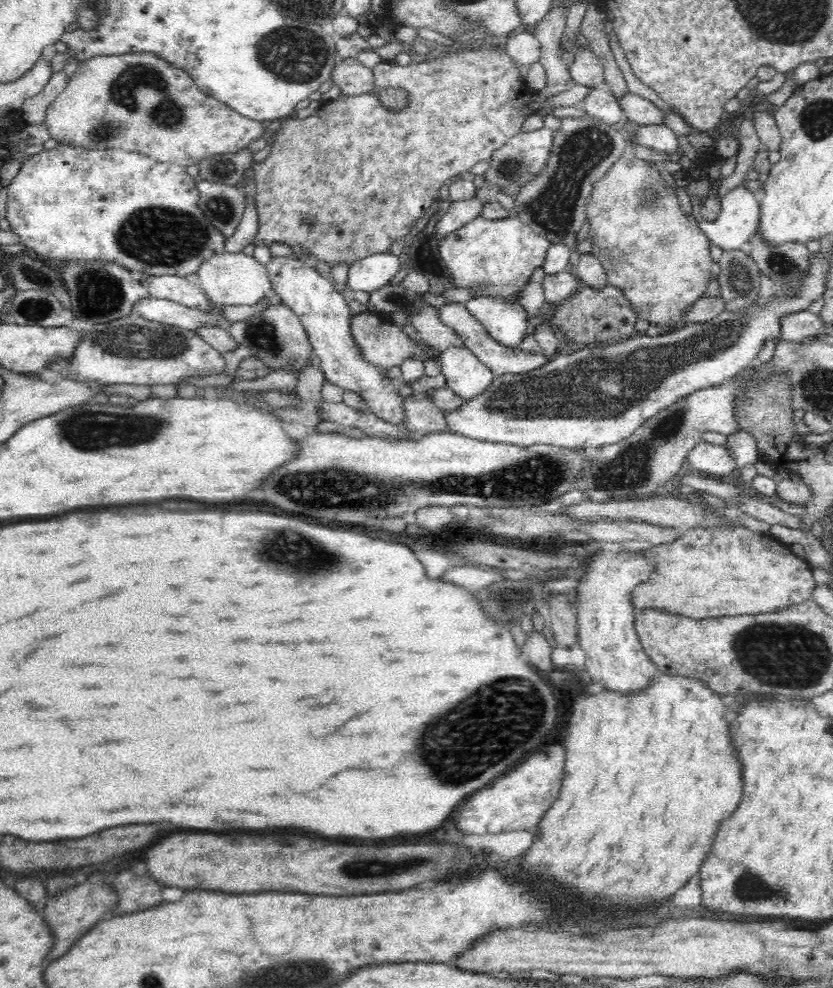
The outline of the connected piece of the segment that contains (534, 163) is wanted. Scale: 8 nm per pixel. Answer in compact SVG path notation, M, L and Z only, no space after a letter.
M548 127L531 132L520 132L514 135L508 144L497 148L488 160L487 171L483 174L484 184L495 186L496 190L502 190L506 194L515 198L519 195L519 190L530 182L534 176L538 175L547 163L550 162L552 142L555 139L555 132Z

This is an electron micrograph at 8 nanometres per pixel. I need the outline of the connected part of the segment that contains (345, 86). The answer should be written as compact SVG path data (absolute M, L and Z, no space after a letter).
M348 57L339 60L335 66L331 79L342 90L342 95L356 96L356 94L372 93L375 88L373 69L364 67L356 58Z

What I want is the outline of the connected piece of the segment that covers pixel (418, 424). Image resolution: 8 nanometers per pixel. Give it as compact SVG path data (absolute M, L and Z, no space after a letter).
M413 393L404 400L406 400L407 420L404 423L398 423L401 428L408 428L411 433L421 436L451 432L445 410L437 407L430 397Z

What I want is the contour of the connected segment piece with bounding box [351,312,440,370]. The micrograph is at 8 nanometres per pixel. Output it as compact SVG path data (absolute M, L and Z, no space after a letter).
M365 312L354 315L351 318L351 331L355 336L356 343L363 351L363 356L372 364L378 365L380 369L387 369L391 366L398 366L403 360L418 358L426 363L428 360L436 360L438 355L434 355L430 349L426 349L422 343L412 341L402 328L392 324L375 312Z

